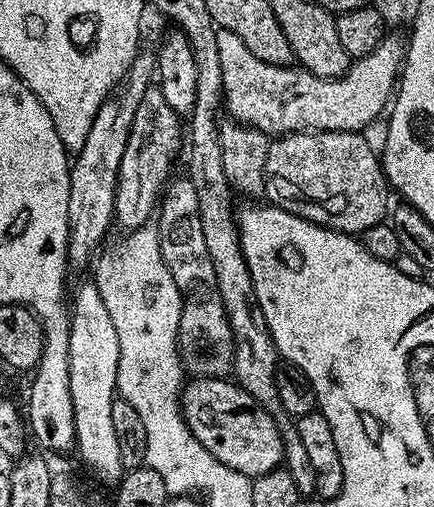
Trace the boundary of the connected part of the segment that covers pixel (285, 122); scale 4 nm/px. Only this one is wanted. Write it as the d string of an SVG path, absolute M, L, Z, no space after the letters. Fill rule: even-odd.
M217 29L217 53L221 60L221 80L223 81L223 100L227 112L231 112L230 117L236 122L244 122L247 126L257 128L262 134L268 136L282 136L285 134L294 134L296 132L306 132L308 130L354 130L356 132L366 131L366 126L378 116L379 113L388 109L389 103L392 101L393 95L397 89L397 83L403 68L403 60L407 56L408 39L403 38L394 32L388 32L383 36L383 42L377 48L373 48L373 52L369 52L364 58L356 58L340 78L318 78L313 76L308 70L296 68L294 65L278 66L277 64L269 64L265 60L261 60L257 56L253 56L253 52L249 52L249 48L245 48L245 44L241 44L241 36L233 36L233 32L228 30Z

